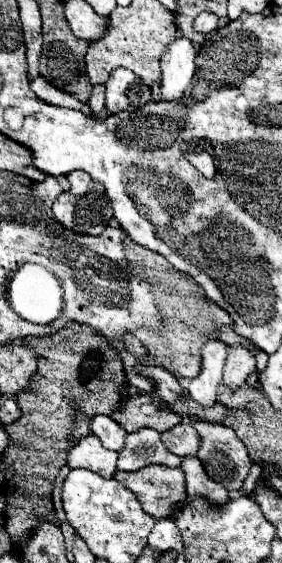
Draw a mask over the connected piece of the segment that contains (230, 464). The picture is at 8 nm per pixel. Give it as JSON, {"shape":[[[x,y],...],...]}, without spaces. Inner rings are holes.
{"shape":[[[195,420],[193,426],[195,426],[197,434],[201,436],[201,446],[199,446],[197,458],[201,460],[207,476],[211,480],[215,480],[217,484],[225,486],[227,490],[241,490],[253,462],[247,454],[247,448],[243,446],[243,442],[239,442],[237,434],[223,424],[211,424],[211,422],[205,422],[205,420]]]}

